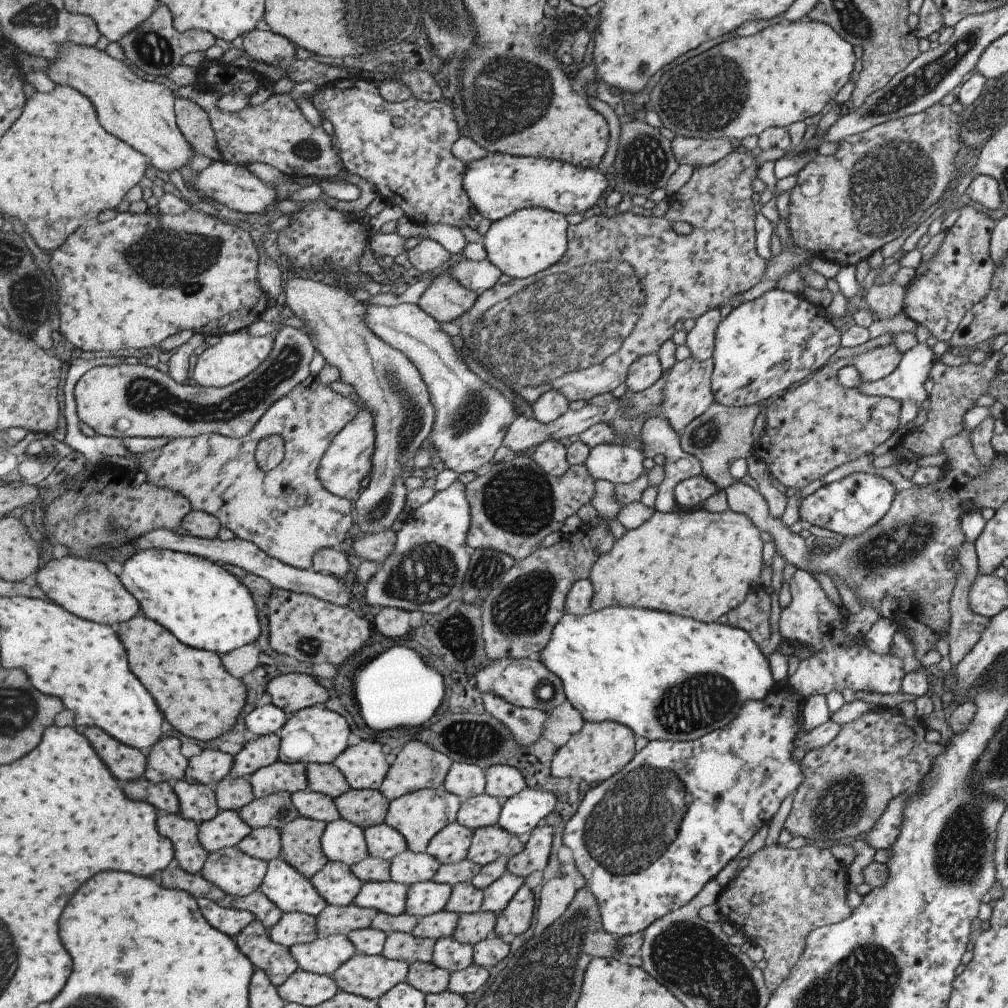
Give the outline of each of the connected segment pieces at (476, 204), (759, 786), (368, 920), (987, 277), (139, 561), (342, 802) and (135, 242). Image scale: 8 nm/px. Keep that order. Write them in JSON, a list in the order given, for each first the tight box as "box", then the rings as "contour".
[{"box":[463,152,610,221],"contour":[[[492,152],[466,165],[463,175],[463,188],[472,206],[482,218],[491,221],[527,207],[543,207],[562,215],[581,214],[595,206],[607,186],[610,186],[608,174],[598,168],[580,169],[553,159]]]},{"box":[562,682,803,937],"contour":[[[774,682],[770,693],[762,701],[744,702],[736,717],[724,727],[708,732],[692,741],[649,741],[645,747],[637,751],[633,758],[618,773],[601,781],[599,786],[587,790],[581,798],[576,811],[567,821],[562,832],[562,844],[571,848],[573,864],[586,882],[588,892],[596,900],[601,930],[613,937],[629,936],[641,933],[648,924],[659,917],[673,912],[687,904],[714,876],[741,850],[741,847],[755,834],[761,826],[771,820],[773,814],[779,810],[783,798],[795,792],[802,779],[798,762],[791,759],[792,738],[798,727],[798,716],[801,715],[803,700],[795,696],[796,691],[791,688],[778,686]]]},{"box":[317,903,377,936],"contour":[[[355,903],[346,907],[328,904],[317,916],[318,936],[347,935],[357,929],[369,928],[377,913],[374,908],[360,907]]]},{"box":[902,204,995,343],"contour":[[[967,204],[958,207],[959,215],[946,230],[945,238],[928,265],[927,272],[904,290],[902,298],[902,312],[907,318],[933,333],[937,341],[946,343],[967,310],[989,292],[995,273],[988,251],[993,220]]]},{"box":[118,549,261,654],"contour":[[[143,549],[136,551],[122,564],[122,573],[118,577],[126,589],[139,600],[145,616],[163,624],[181,642],[187,643],[187,646],[227,654],[246,644],[255,643],[257,636],[261,634],[257,604],[247,586],[211,559],[171,549]]]},{"box":[336,789,391,830],"contour":[[[351,789],[336,798],[340,816],[365,830],[386,822],[391,801],[379,790]]]},{"box":[51,208,269,353],"contour":[[[193,208],[183,214],[173,216],[149,212],[133,215],[125,212],[105,224],[95,221],[95,226],[77,230],[65,244],[61,245],[61,248],[54,250],[51,256],[51,269],[55,271],[56,278],[59,278],[59,288],[61,288],[61,296],[57,302],[60,314],[60,332],[75,348],[95,353],[103,350],[131,350],[131,348],[143,350],[149,346],[159,346],[165,338],[177,334],[177,332],[183,332],[183,330],[195,330],[204,335],[222,337],[247,329],[251,324],[260,320],[261,314],[265,314],[265,310],[269,306],[267,303],[269,295],[266,290],[263,290],[257,277],[257,246],[255,246],[254,235],[248,228],[238,227],[233,221],[220,220]]]}]

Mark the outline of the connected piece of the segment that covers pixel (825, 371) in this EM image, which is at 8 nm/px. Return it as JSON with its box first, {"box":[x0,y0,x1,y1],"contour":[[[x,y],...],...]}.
{"box":[753,344,902,490],"contour":[[[894,344],[885,345],[863,354],[857,354],[857,356],[841,358],[827,364],[803,385],[791,386],[791,390],[781,392],[766,410],[763,434],[754,438],[753,458],[763,462],[763,466],[767,467],[768,472],[779,481],[779,484],[799,490],[812,480],[827,474],[829,470],[850,460],[855,460],[863,454],[870,454],[873,448],[883,444],[897,430],[900,404],[896,400],[881,395],[861,394],[858,389],[846,390],[837,382],[837,372],[843,366],[853,366],[859,380],[863,383],[878,381],[895,370],[901,357],[902,354]]]}

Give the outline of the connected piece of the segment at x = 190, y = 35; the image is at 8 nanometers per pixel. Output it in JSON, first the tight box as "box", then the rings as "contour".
{"box":[119,5,217,76],"contour":[[[159,5],[157,10],[142,24],[136,32],[129,33],[119,42],[129,62],[138,73],[155,76],[171,76],[179,65],[185,62],[187,54],[205,52],[217,42],[217,37],[201,29],[189,29],[181,32],[174,25],[171,9],[167,5]]]}

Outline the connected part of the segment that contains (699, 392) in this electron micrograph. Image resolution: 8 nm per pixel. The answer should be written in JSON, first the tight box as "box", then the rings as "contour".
{"box":[618,355,714,431],"contour":[[[689,355],[681,361],[675,361],[668,369],[662,371],[659,378],[648,386],[645,390],[634,393],[626,390],[618,398],[624,403],[625,410],[622,412],[623,418],[639,418],[639,416],[647,416],[646,418],[653,418],[659,416],[663,420],[667,420],[669,426],[675,431],[683,430],[693,418],[699,416],[711,403],[714,402],[714,396],[710,389],[710,374],[712,371],[712,357],[698,361],[693,356]]]}

